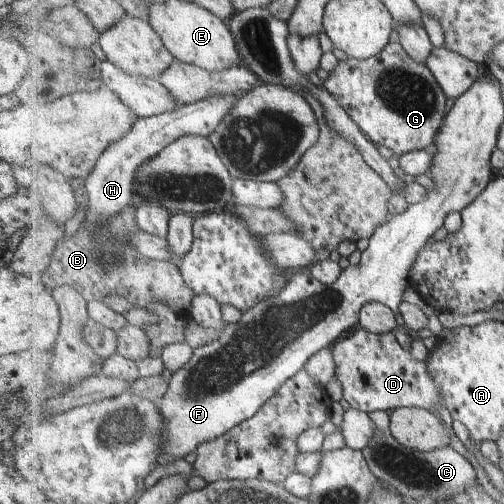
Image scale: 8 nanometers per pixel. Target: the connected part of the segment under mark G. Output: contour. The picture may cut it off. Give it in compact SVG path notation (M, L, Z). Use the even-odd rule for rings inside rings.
M400 42L389 43L381 54L367 60L359 60L353 56L344 61L339 60L339 64L327 74L323 84L339 100L339 104L347 110L347 114L369 140L390 148L397 156L433 147L444 124L447 96L443 88L426 63L419 64L417 60L413 60Z

